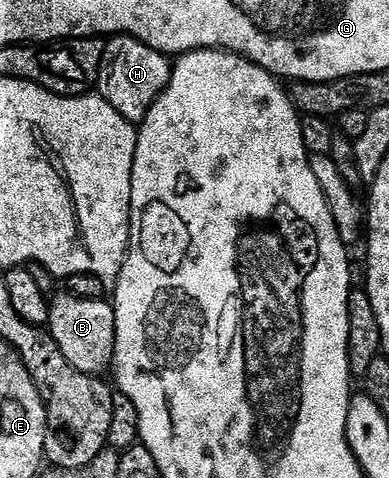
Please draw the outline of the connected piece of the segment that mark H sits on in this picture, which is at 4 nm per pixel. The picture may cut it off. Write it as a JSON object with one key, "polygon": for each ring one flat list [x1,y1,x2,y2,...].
{"polygon":[[119,34,109,37,106,40,104,58,100,62,97,95,104,96,112,110,116,110,131,124,141,125,142,119,146,117,156,98,168,86,171,67,167,53,157,52,155,48,148,47,134,36]]}

